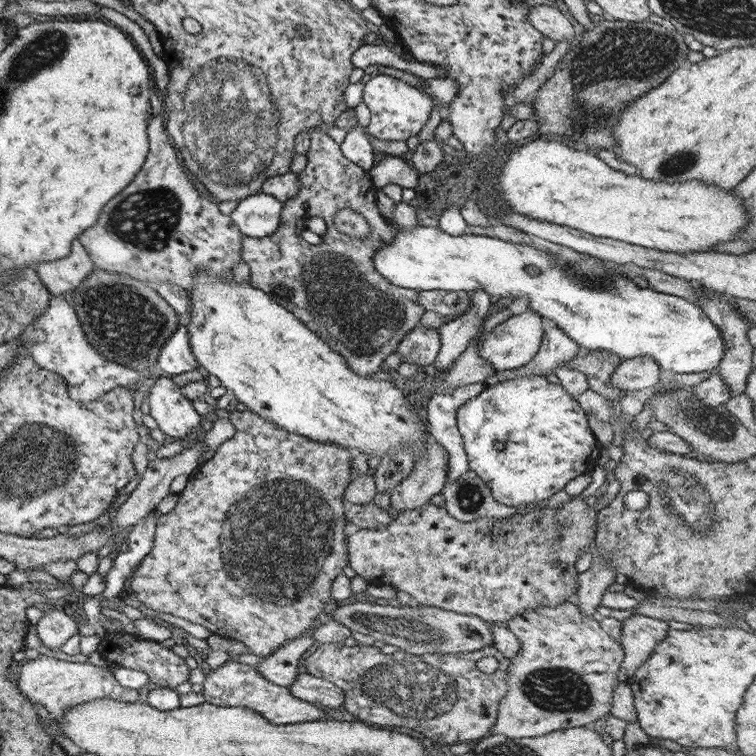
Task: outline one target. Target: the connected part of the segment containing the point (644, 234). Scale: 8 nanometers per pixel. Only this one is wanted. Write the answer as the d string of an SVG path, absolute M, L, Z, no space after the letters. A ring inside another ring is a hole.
M537 138L528 144L519 145L509 154L501 173L495 175L502 198L510 209L540 221L566 225L592 236L614 239L628 244L656 249L662 252L690 254L708 252L716 244L726 244L738 238L742 228L748 224L746 207L734 194L734 190L722 190L716 186L706 186L700 180L688 180L678 184L664 184L646 180L642 176L628 176L615 170L584 150L572 150L566 141L557 142L553 138Z

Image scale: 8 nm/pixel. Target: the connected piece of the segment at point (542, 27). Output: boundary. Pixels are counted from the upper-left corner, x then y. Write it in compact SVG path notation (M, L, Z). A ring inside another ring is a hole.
M553 3L530 7L528 20L535 29L555 42L574 38L574 26Z

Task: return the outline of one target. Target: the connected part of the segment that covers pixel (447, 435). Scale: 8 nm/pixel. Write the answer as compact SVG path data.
M441 383L441 386L436 388L435 396L428 400L426 406L424 406L424 412L426 419L429 423L429 430L430 435L432 435L442 447L448 451L448 475L449 478L447 479L446 486L449 482L453 482L456 478L459 478L469 470L469 462L468 456L466 454L464 448L464 442L462 440L462 436L460 431L458 430L458 420L456 420L456 416L460 406L471 400L474 395L480 394L482 389L486 386L484 384L474 384L474 385L467 385L458 388L446 388Z

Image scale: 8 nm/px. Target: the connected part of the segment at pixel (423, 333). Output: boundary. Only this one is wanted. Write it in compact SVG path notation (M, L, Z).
M416 326L399 342L395 354L400 354L402 363L430 369L441 348L440 330Z

